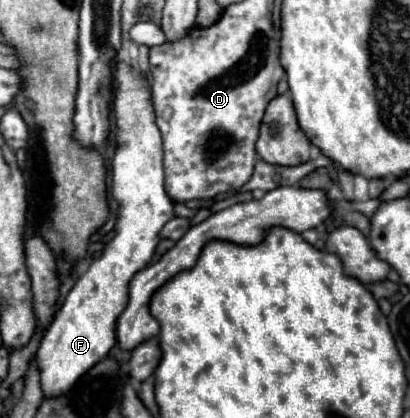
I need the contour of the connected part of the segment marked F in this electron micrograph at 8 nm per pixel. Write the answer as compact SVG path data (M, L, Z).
M123 62L117 64L115 80L117 90L113 108L117 116L119 146L113 158L111 192L121 204L121 212L115 224L115 238L105 246L101 258L97 258L89 270L79 276L73 290L65 298L63 308L57 312L41 340L35 366L39 368L45 398L67 392L67 388L71 388L71 384L75 384L75 380L87 372L87 368L93 368L117 344L115 326L119 314L127 306L129 280L151 262L155 246L161 240L161 228L175 216L173 200L165 192L161 132L155 124L151 88L141 74L135 74L133 68Z

